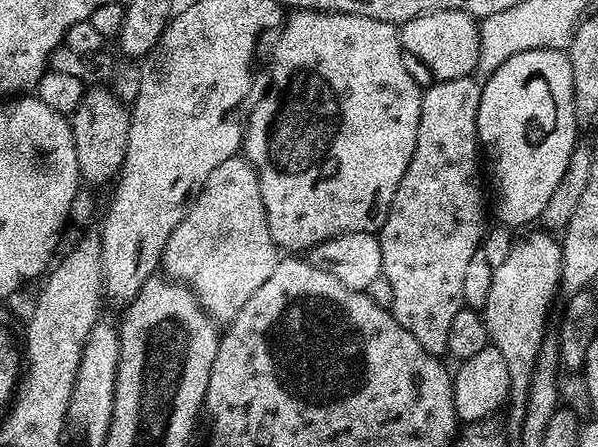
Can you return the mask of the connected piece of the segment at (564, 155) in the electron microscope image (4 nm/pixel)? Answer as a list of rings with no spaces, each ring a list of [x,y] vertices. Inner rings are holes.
[[[529,50],[514,54],[482,82],[478,140],[494,169],[494,190],[498,193],[497,221],[501,225],[519,228],[541,219],[556,184],[560,184],[560,176],[564,176],[564,168],[568,168],[568,156],[572,156],[579,141],[578,129],[580,123],[574,115],[572,68],[569,57],[563,51]]]

